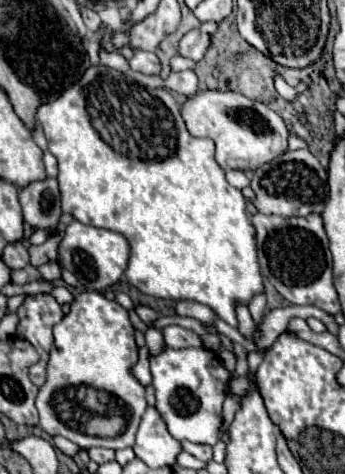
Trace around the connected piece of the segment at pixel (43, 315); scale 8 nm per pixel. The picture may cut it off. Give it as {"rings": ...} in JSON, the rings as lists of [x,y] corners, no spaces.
{"rings":[[[38,293],[26,297],[26,301],[18,307],[18,317],[20,323],[16,335],[28,339],[40,355],[40,361],[30,369],[30,381],[40,387],[46,379],[46,363],[52,345],[52,327],[60,323],[64,313],[52,295]]]}

